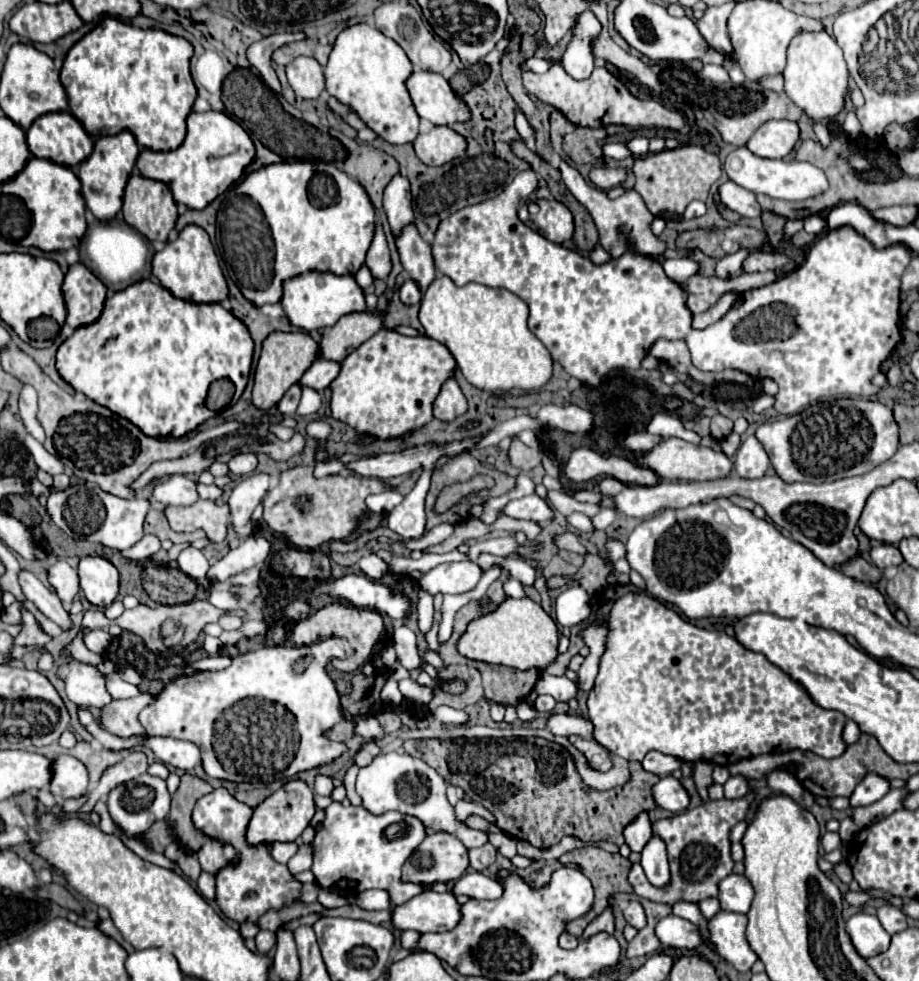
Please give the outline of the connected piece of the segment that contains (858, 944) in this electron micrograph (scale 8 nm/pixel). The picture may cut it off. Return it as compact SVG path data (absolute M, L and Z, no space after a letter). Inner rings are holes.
M857 912L847 920L845 926L851 944L855 946L857 954L861 958L873 958L881 952L885 952L891 944L891 936L883 930L881 922L877 916L865 914L865 912Z

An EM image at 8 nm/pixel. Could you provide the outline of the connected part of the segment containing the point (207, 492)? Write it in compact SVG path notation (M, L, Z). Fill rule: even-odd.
M199 484L197 490L199 490L199 496L201 496L201 498L213 500L213 502L217 502L217 500L223 496L223 488L219 488L219 486L215 486L215 484L211 484L211 486Z

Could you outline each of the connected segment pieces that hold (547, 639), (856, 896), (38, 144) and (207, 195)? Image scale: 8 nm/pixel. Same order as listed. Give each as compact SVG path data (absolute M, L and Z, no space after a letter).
M507 598L507 602L503 602L499 608L473 620L467 626L467 632L459 640L459 654L479 662L503 664L517 670L537 668L539 672L543 672L557 660L559 656L557 646L559 646L557 624L539 604L535 604L529 598L521 600Z
M849 890L847 894L843 894L843 898L845 898L851 906L857 906L857 908L861 908L861 906L865 906L865 904L869 904L869 902L873 902L873 900L877 900L877 898L869 896L869 894L865 894L865 892L853 892L853 890Z
M53 112L53 114L45 114L37 118L31 124L31 128L27 130L27 146L35 158L43 158L43 160L51 160L61 166L75 168L91 156L93 140L83 130L83 126L79 124L75 116L71 116L69 112Z
M191 112L187 116L187 138L179 148L171 152L141 150L135 166L141 176L167 184L175 202L185 204L191 210L203 210L233 182L237 182L253 160L253 140L235 120L223 112Z

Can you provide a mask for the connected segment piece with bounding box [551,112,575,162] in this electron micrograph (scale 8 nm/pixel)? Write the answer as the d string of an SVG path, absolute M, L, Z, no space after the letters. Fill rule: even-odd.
M553 112L551 114L551 144L553 144L554 152L561 157L561 159L565 159L569 162L567 154L563 152L563 136L565 134L569 134L569 132L573 132L575 130L575 126L561 114L561 112Z

